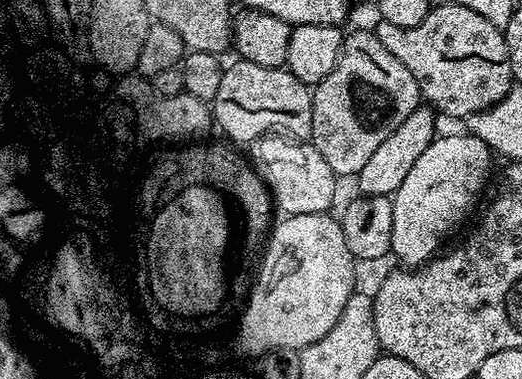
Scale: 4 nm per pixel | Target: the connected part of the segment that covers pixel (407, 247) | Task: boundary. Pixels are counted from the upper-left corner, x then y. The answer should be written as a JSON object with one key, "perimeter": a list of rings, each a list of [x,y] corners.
{"perimeter":[[[462,132],[451,133],[448,137],[436,136],[421,155],[421,159],[417,159],[409,175],[405,175],[405,183],[401,183],[399,190],[393,194],[391,253],[399,256],[404,266],[426,265],[444,248],[443,240],[466,219],[467,212],[474,207],[475,200],[482,195],[483,188],[491,177],[491,160],[493,160],[491,148],[474,133]]]}

